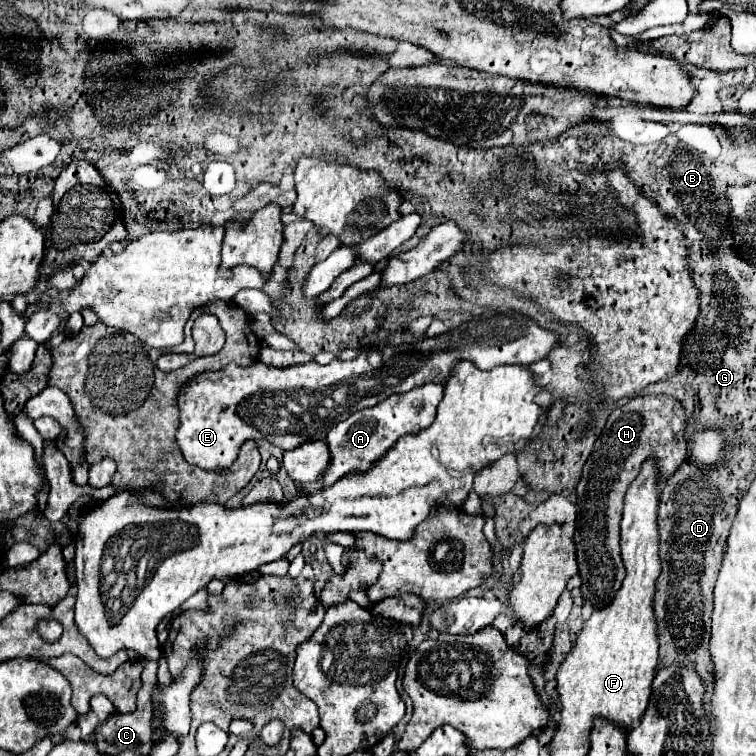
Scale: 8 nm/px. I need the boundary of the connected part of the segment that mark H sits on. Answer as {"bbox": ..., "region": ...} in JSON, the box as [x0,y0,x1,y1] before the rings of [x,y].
{"bbox":[575,395,687,607],"region":[[[639,395],[613,409],[601,435],[597,437],[577,485],[579,511],[575,527],[579,575],[583,579],[581,591],[585,599],[595,603],[595,607],[607,605],[625,579],[625,567],[619,555],[619,523],[627,487],[639,475],[647,457],[659,459],[659,473],[663,473],[663,479],[669,479],[685,461],[685,429],[687,415],[675,397]]]}

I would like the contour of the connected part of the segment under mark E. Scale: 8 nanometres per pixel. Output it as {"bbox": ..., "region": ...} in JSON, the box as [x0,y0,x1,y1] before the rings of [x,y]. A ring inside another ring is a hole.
{"bbox":[176,307,559,471],"region":[[[499,307],[499,309],[487,309],[483,311],[483,317],[475,317],[467,323],[463,323],[457,329],[451,329],[449,333],[423,339],[419,343],[399,347],[367,347],[357,359],[353,361],[331,361],[329,365],[319,363],[303,363],[303,365],[289,365],[289,367],[273,367],[265,365],[263,361],[255,361],[251,367],[239,367],[235,363],[229,363],[225,369],[219,371],[203,371],[197,373],[193,379],[189,379],[177,395],[179,403],[179,429],[176,433],[176,442],[185,460],[191,465],[215,471],[215,469],[227,469],[235,463],[239,447],[249,439],[267,439],[273,445],[281,449],[295,449],[305,441],[317,441],[325,439],[327,431],[347,415],[373,407],[375,403],[387,399],[393,393],[405,393],[417,385],[425,383],[443,383],[449,379],[453,365],[459,359],[473,361],[479,369],[493,369],[497,365],[531,365],[535,361],[541,361],[549,355],[553,347],[557,347],[559,335],[555,331],[547,331],[539,327],[537,321],[531,317]]]}

